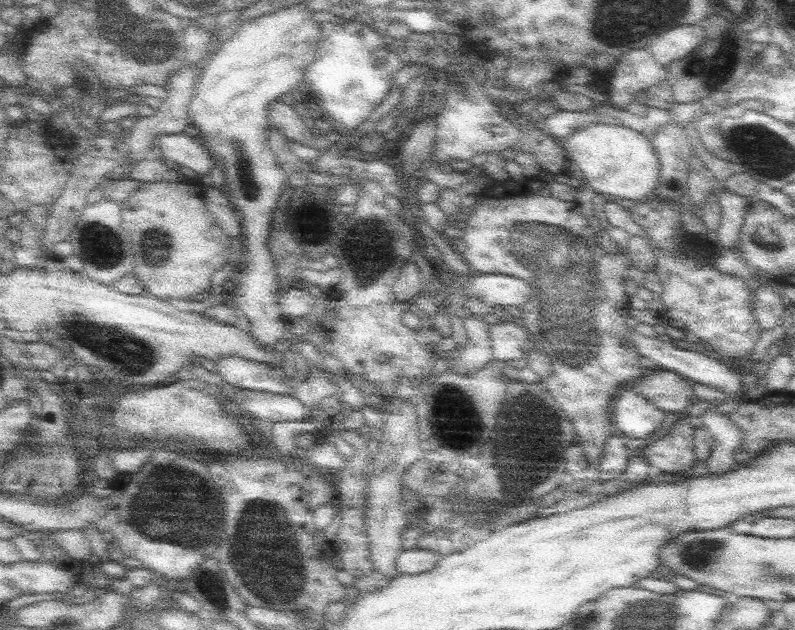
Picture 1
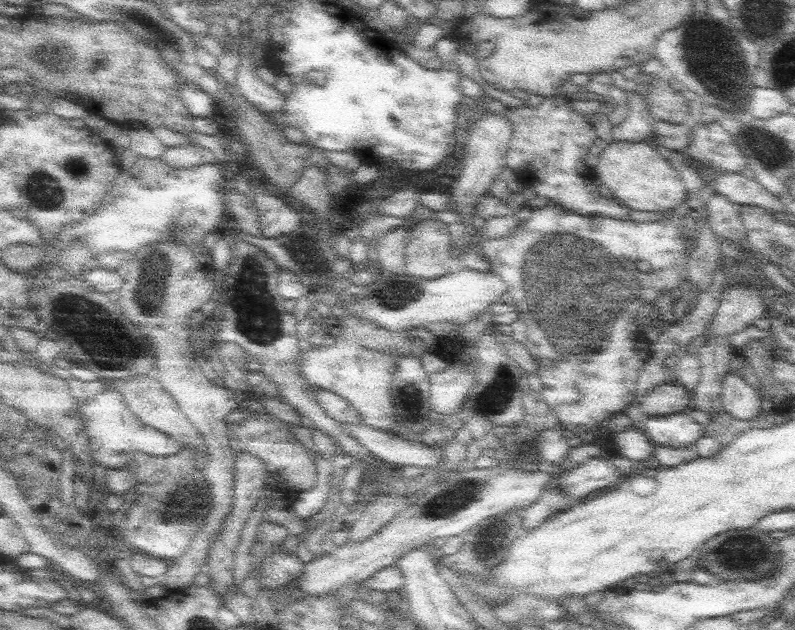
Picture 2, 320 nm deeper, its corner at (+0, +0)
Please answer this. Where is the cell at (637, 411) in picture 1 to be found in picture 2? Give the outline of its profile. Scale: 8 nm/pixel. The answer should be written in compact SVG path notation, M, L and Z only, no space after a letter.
M690 410L666 416L650 416L642 427L655 447L670 445L684 448L696 444L704 433L704 426L690 416Z

